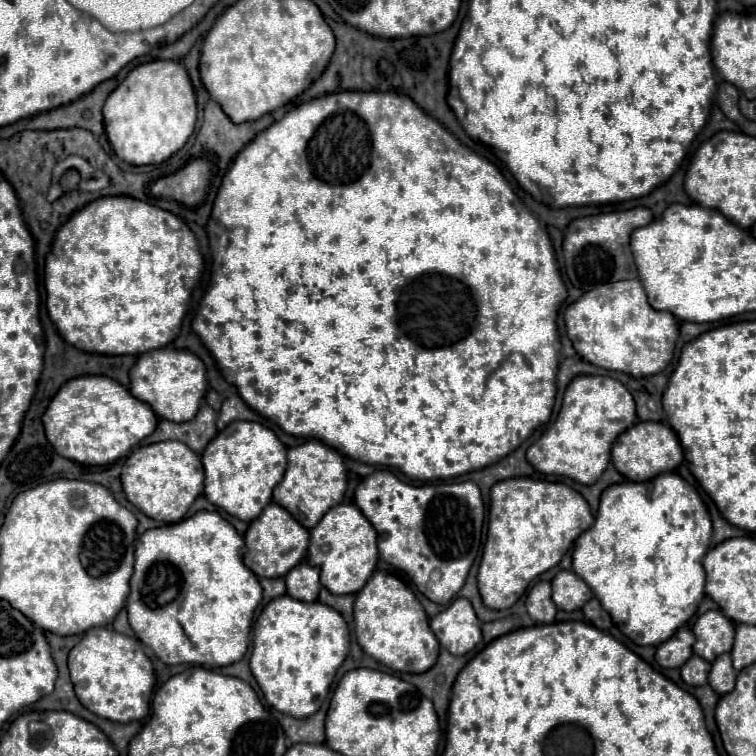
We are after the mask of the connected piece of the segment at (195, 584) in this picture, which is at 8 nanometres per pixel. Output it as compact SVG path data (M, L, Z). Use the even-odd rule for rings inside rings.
M197 511L195 515L179 521L179 523L171 523L171 525L163 525L163 527L155 527L155 529L147 529L135 543L135 573L131 577L131 593L127 597L127 615L129 615L129 625L135 631L137 639L151 647L155 651L155 655L167 663L167 665L179 665L179 663L193 663L193 665L203 665L203 667L225 667L231 663L237 663L249 645L249 629L251 629L251 621L253 621L253 613L255 607L261 601L261 585L259 579L253 571L249 571L243 563L243 537L235 531L235 527L225 521L217 511Z

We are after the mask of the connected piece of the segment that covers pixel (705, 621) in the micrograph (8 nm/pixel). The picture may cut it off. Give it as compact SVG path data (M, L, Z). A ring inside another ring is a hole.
M707 611L695 621L693 633L695 633L693 653L711 663L723 651L731 651L735 627L721 611Z

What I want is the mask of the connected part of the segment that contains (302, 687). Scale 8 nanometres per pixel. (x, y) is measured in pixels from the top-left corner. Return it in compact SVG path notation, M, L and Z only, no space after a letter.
M281 595L261 611L253 627L251 673L271 707L303 719L321 707L347 653L349 629L339 611L319 601L305 603Z

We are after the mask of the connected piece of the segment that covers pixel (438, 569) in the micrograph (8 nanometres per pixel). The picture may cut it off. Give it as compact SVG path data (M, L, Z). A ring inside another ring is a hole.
M375 471L355 489L355 505L379 533L383 561L405 571L417 589L435 603L449 603L463 587L481 545L485 505L477 483L409 485L391 471Z

